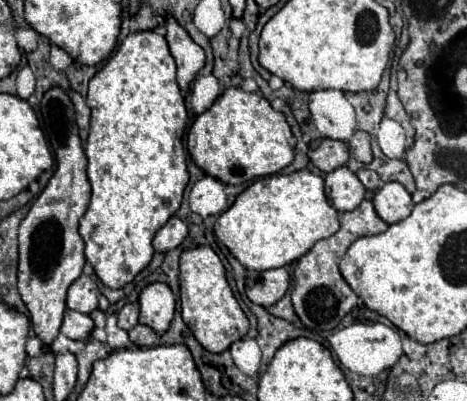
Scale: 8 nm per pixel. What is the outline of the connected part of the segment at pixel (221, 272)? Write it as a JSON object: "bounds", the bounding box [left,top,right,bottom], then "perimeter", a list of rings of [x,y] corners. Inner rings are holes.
{"bounds":[179,246,249,352],"perimeter":[[[193,246],[181,254],[179,271],[179,299],[185,324],[205,350],[225,352],[235,340],[247,334],[249,320],[227,284],[223,262],[209,246]]]}

